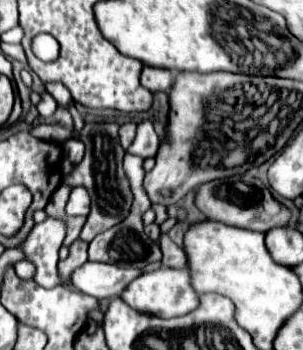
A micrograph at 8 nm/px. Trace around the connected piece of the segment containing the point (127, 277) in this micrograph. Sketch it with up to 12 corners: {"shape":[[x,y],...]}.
{"shape":[[87,261],[71,283],[101,301],[121,295],[141,269]]}

